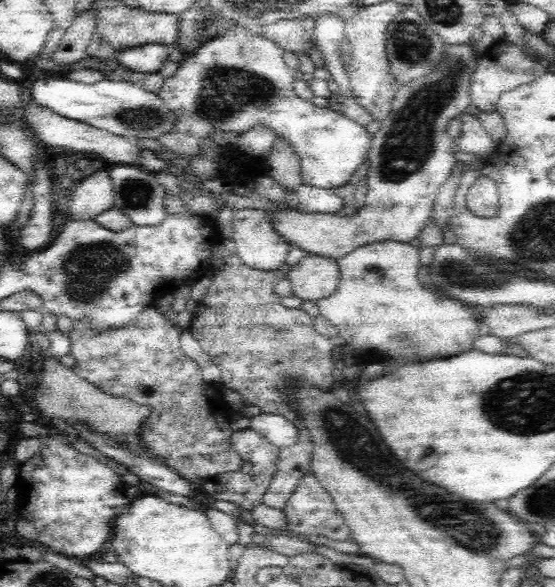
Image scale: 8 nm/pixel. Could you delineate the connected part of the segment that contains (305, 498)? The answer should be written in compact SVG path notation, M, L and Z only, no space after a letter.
M311 473L306 474L298 484L295 492L290 495L285 507L282 509L286 519L283 531L289 531L291 535L323 535L333 541L345 541L350 538L350 531L345 525L341 512L336 508L331 496L327 494L319 484L317 478Z

